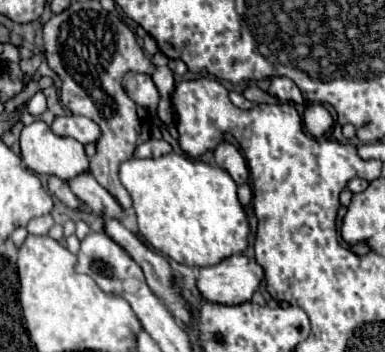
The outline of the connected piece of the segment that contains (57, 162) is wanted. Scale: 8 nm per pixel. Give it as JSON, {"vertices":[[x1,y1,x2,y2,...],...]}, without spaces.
{"vertices":[[35,121,31,125,25,125,21,131,21,157,27,169,47,175,57,175,61,179,75,179,77,175,83,175,89,171,89,157,85,153,85,145,77,143,77,139,61,137,51,131,49,125,43,121]]}

